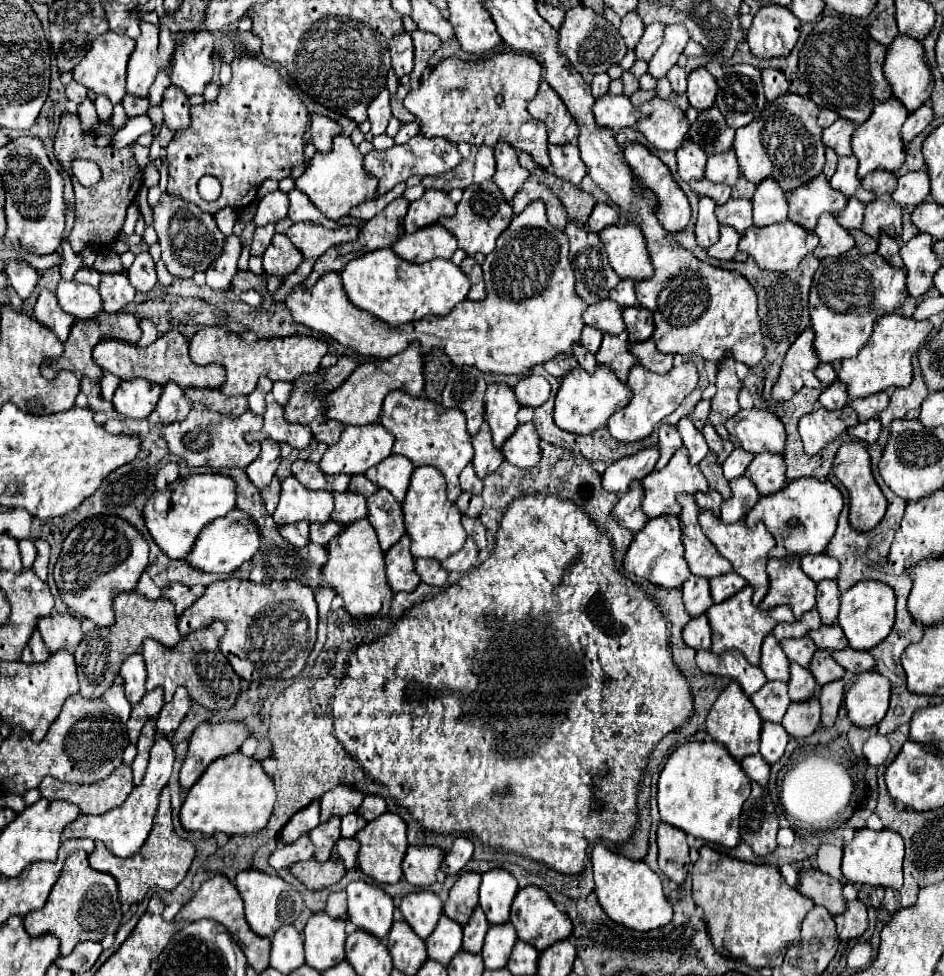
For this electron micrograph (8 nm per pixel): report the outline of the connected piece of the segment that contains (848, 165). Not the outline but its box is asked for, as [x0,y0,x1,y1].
[830,155,876,203]

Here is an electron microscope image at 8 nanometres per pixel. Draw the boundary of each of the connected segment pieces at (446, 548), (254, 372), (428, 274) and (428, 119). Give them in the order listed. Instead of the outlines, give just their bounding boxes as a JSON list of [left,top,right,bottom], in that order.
[[402,469,466,561],[190,327,328,397],[340,249,470,325],[404,53,550,171]]

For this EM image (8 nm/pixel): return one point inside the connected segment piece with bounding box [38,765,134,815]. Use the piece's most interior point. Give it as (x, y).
(104, 796)

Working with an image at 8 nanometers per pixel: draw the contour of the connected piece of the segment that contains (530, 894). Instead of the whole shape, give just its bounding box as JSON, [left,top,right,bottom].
[510,887,572,951]

